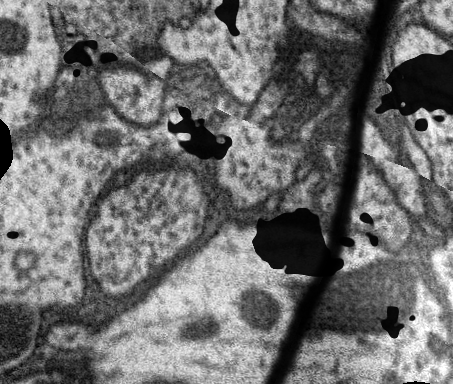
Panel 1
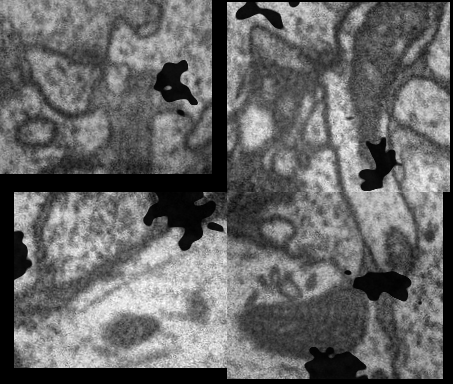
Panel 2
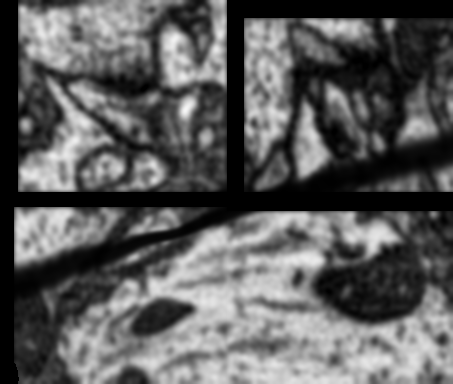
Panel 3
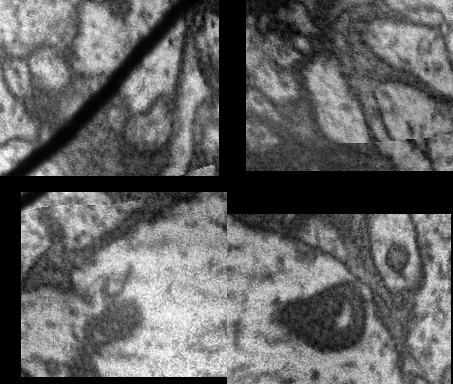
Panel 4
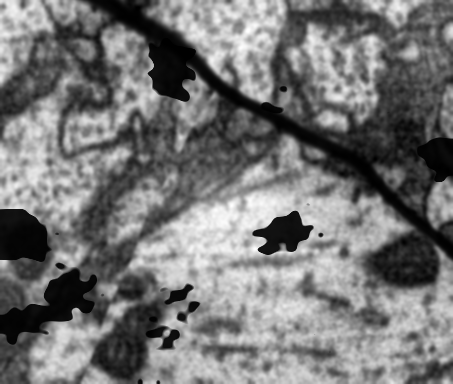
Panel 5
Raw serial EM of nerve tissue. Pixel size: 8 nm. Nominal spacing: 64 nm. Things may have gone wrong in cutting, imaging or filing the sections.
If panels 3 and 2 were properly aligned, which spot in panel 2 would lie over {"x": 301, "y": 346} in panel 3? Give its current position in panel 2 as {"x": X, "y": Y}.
{"x": 236, "y": 371}

